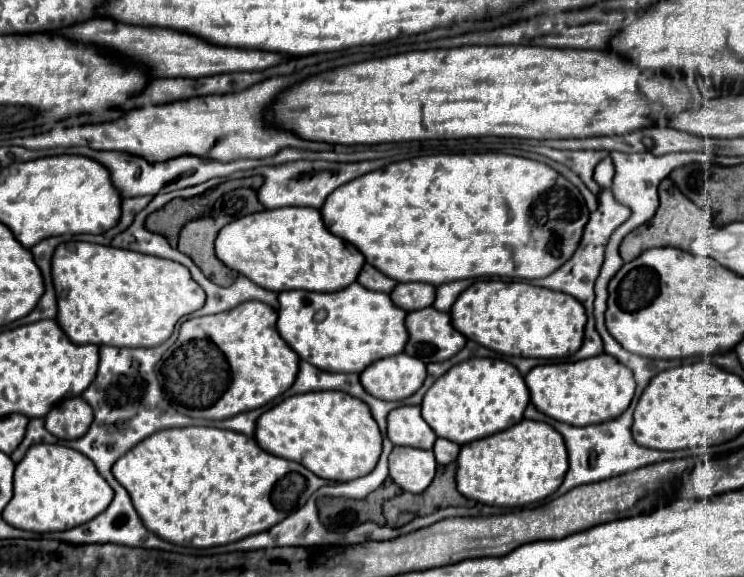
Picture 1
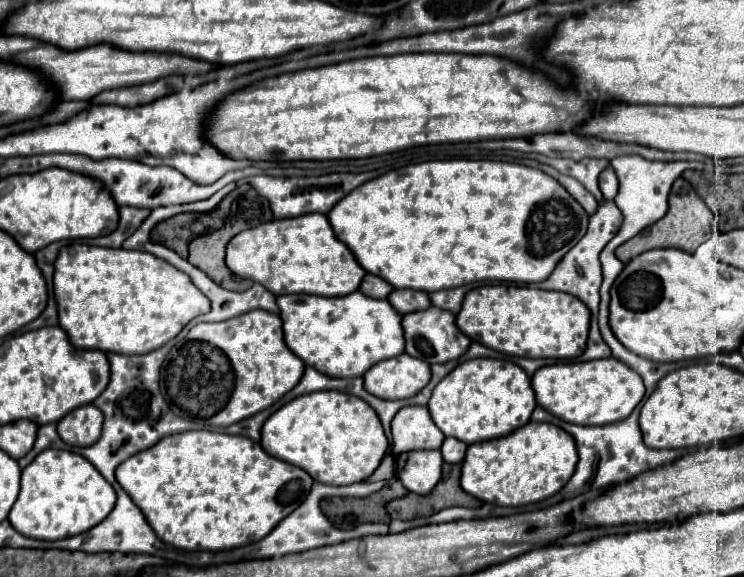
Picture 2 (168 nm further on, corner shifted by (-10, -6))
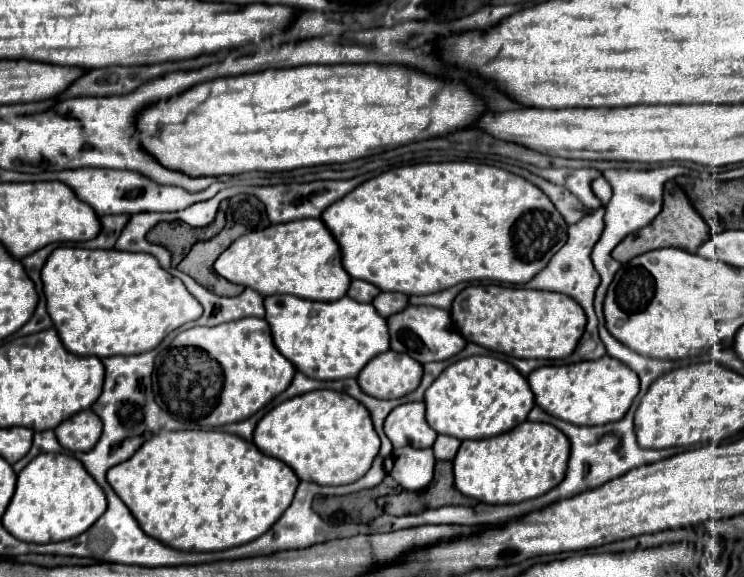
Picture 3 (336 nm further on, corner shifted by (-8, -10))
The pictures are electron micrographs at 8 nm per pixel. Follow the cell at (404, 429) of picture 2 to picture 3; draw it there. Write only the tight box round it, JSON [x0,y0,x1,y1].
[385,402,437,448]

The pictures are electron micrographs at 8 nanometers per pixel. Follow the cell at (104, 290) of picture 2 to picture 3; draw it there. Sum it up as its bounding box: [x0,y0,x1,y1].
[41,246,201,358]

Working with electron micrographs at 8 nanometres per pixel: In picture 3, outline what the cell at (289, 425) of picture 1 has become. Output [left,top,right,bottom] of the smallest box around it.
[253,390,379,486]

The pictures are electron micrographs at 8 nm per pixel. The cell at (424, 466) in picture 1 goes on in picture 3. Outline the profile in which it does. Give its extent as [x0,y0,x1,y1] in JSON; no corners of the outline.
[385,448,435,490]

